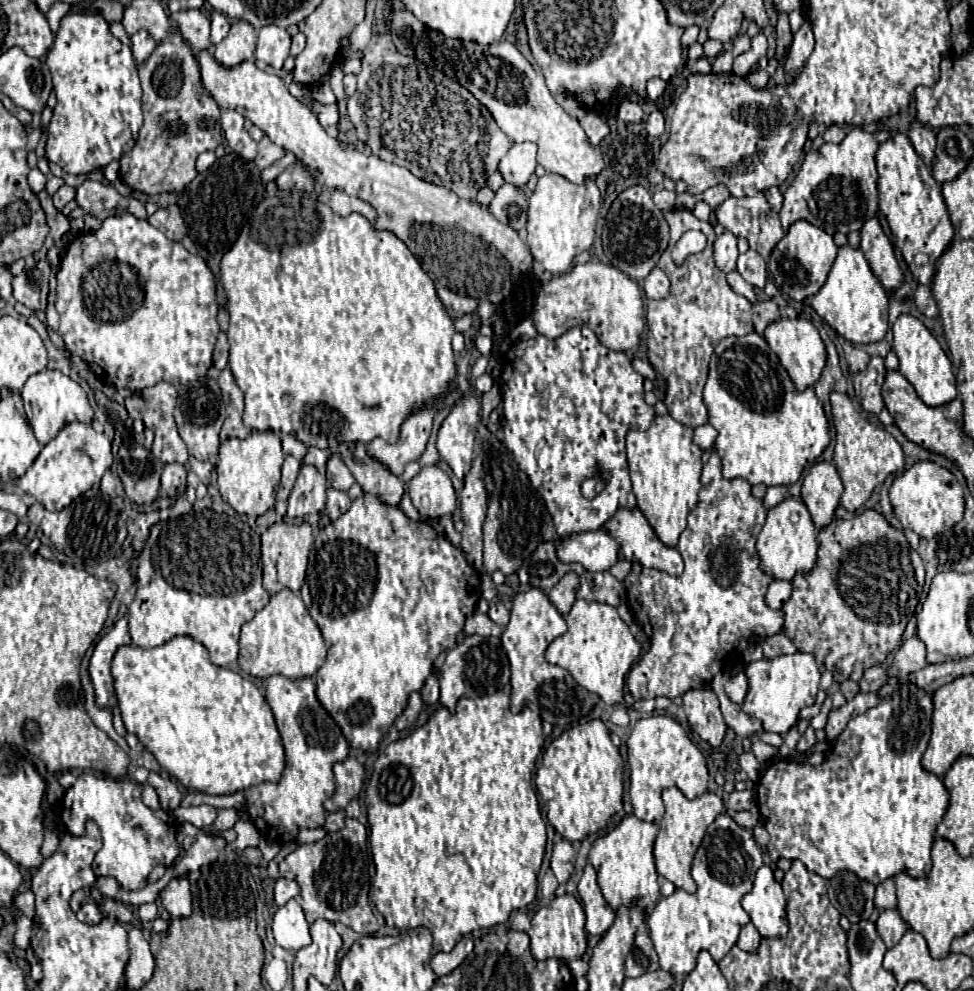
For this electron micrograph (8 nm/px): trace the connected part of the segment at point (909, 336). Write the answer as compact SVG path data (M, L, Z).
M901 314L897 318L897 322L893 324L893 352L899 358L899 372L913 384L915 392L925 404L941 406L957 396L951 362L937 338L927 330L927 326L921 320L909 314Z

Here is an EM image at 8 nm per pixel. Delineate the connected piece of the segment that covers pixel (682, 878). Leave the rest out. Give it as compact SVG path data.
M665 788L663 790L663 802L665 802L665 816L661 820L661 830L655 840L655 864L657 872L665 876L669 882L673 882L677 888L683 888L687 892L695 892L695 880L691 878L691 862L693 856L713 820L725 812L725 804L721 796L713 792L705 792L693 800L685 798L685 794L679 788Z

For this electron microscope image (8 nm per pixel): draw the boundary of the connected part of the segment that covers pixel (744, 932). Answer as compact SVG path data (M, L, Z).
M749 922L749 924L745 924L745 926L741 928L741 934L739 934L737 946L739 946L739 948L745 948L747 952L753 952L753 948L757 948L759 940L761 940L761 934L759 934L757 928Z

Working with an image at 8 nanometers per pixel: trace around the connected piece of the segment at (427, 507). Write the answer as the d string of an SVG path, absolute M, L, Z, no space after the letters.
M423 466L421 472L409 480L409 496L419 514L427 520L453 514L457 496L451 478L439 466Z

